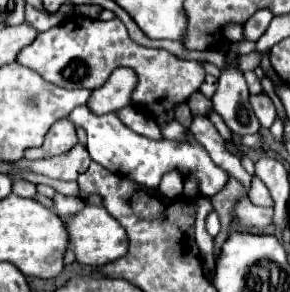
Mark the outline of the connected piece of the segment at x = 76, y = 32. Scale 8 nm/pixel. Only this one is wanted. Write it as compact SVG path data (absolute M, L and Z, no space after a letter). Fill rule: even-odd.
M71 18L61 26L41 32L33 44L23 48L17 62L39 72L47 82L63 88L87 88L97 90L107 82L111 72L119 66L131 68L137 74L137 86L131 94L131 104L151 112L159 126L175 120L175 108L189 100L205 80L205 70L195 60L181 60L167 50L145 48L133 42L127 28L119 18L109 22L91 18Z

